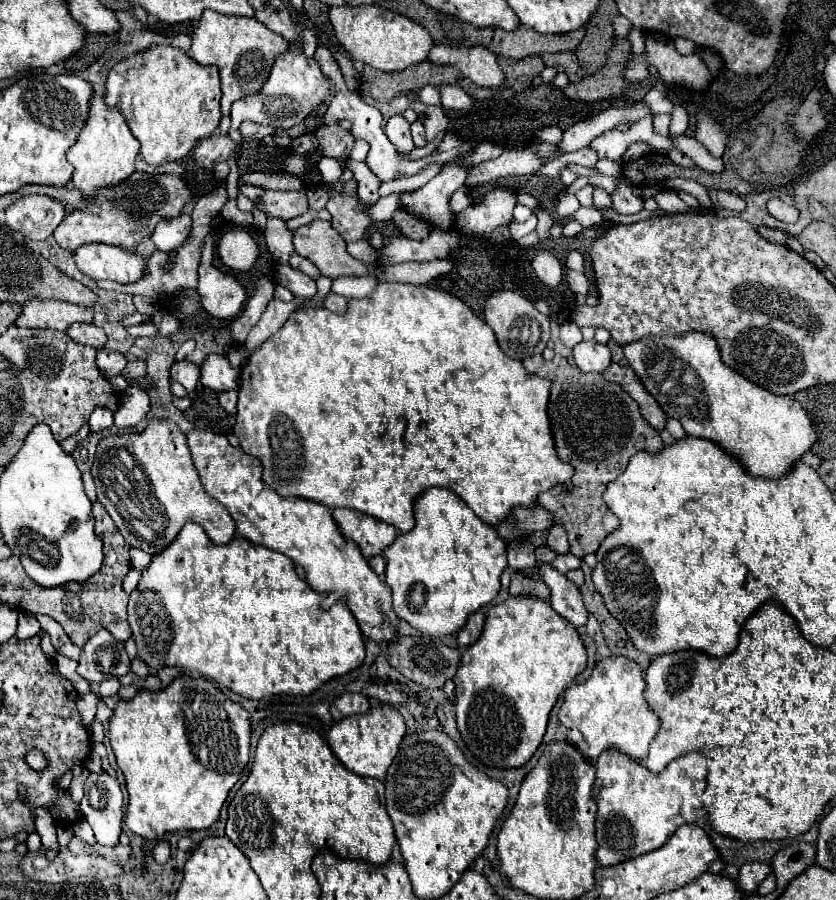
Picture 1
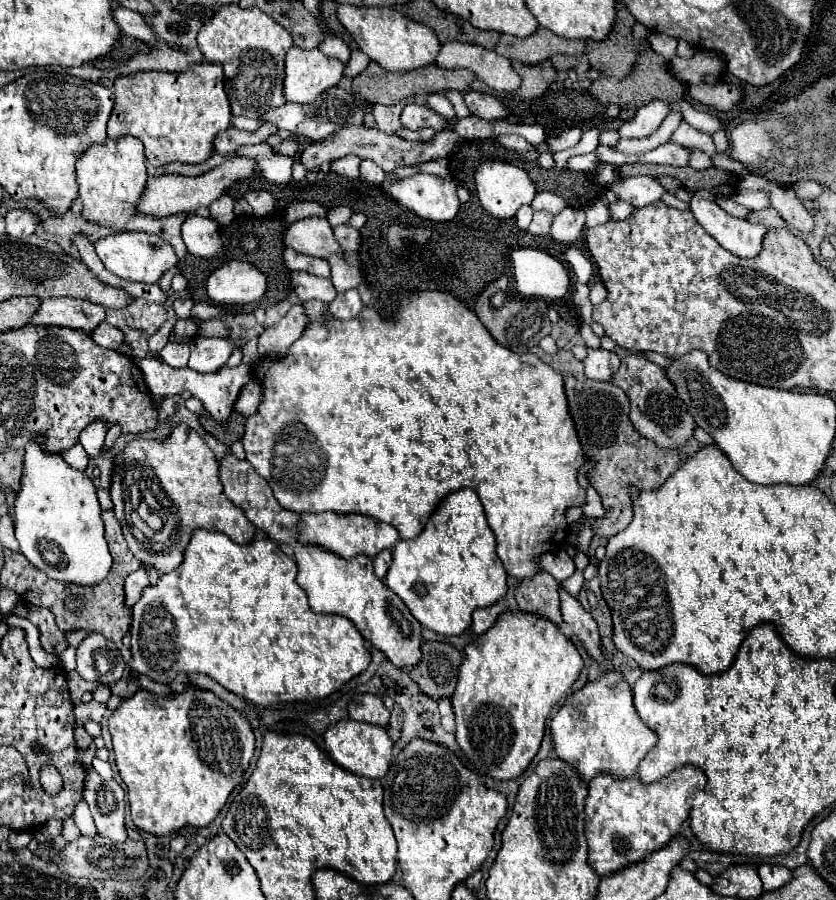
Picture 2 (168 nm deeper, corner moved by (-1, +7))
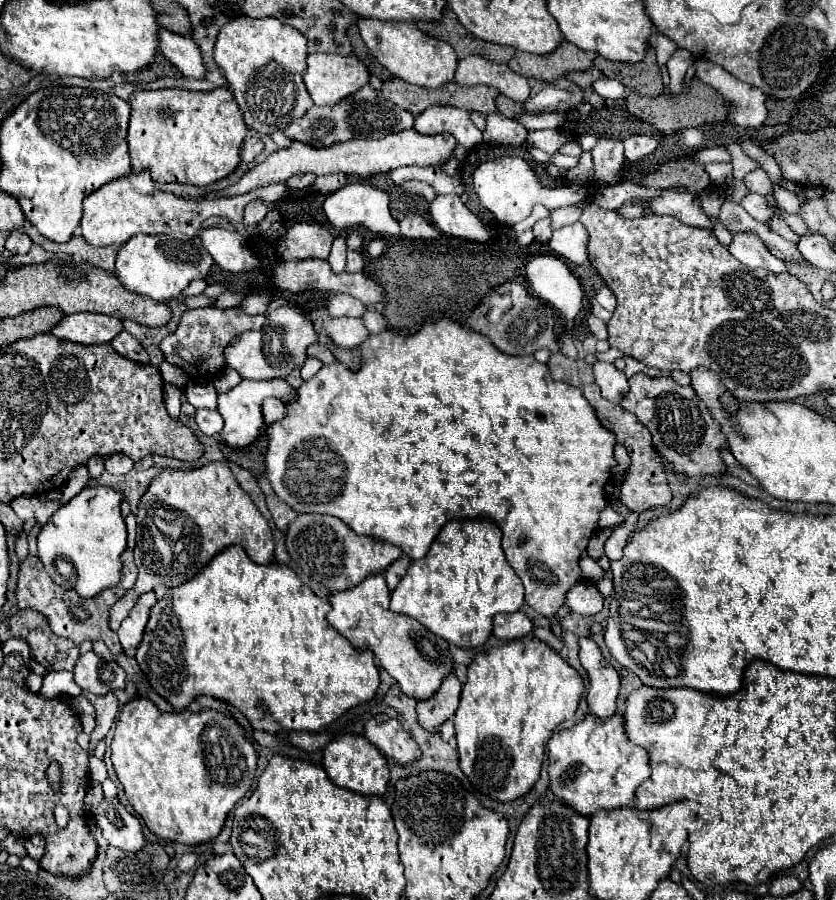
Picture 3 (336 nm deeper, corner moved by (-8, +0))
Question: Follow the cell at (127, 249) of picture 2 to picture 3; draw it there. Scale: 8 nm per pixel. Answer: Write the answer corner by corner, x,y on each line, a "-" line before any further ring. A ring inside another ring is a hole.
182,233
170,235
134,235
128,243
120,245
116,255
116,277
124,287
134,293
152,297
154,301
176,299
184,287
194,279
204,279
212,267
210,255
202,249
198,237
186,237

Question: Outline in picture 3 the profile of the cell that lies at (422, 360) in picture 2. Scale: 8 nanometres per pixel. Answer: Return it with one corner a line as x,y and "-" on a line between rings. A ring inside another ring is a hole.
448,317
424,323
422,329
410,337
402,337
394,331
368,335
368,339
356,349
360,349
362,353
362,367
358,371
350,371
342,363
324,365
312,379
304,381
300,389
296,389
296,399
286,405
286,417
266,429
266,477
278,499
290,505
296,513
338,517
340,521
346,521
346,525
358,535
370,535
398,545
410,559
422,559
428,553
430,543
444,523
452,519
474,519
488,515
498,523
502,531
502,549
508,565
524,583
524,601
546,617
556,615
556,611
564,605
566,591
580,581
580,551
588,545
592,531
596,529
600,511
608,503
604,497
604,483
610,479
610,467
616,465
612,455
616,445
614,433
598,425
594,409
590,409
590,403
582,397
582,391
578,387
554,381
550,377
548,365
536,361
532,355
512,357
500,353
486,335
466,329
464,325

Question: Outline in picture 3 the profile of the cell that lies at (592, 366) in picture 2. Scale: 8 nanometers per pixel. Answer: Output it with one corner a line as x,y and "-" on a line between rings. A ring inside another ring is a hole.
596,361
594,363
594,377
596,377
596,385
602,389
602,397
606,397
608,401
618,403
620,397
624,397
628,393
626,375
622,371
618,371
612,363

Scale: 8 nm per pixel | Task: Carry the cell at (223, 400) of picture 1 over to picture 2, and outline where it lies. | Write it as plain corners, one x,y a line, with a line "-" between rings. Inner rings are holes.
251,378
247,382
247,386
241,390
237,402
235,402
235,410
241,412
243,416
251,416
257,412
259,408
259,400
263,400
263,388
261,388
261,382
257,378

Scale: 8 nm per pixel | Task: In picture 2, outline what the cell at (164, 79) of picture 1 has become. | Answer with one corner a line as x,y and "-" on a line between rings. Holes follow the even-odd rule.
195,64
183,74
169,72
137,72
115,80
113,86
115,108
107,126
111,138
135,136
145,146
145,156
153,166
165,166
171,162
201,164
213,154
213,140
221,130
231,126
231,106
223,88
223,70
219,64

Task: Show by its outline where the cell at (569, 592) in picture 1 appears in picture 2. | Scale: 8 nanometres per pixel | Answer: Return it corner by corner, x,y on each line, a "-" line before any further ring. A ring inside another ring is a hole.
559,590
559,594
561,594
561,614
563,618
563,624
560,626
562,633
565,636
577,636
583,642
587,654
593,660
597,660
599,664
603,664
605,656
601,652
601,642
599,642
599,632
597,632
595,620
565,590

